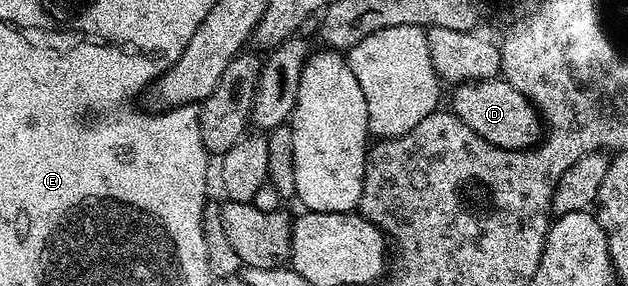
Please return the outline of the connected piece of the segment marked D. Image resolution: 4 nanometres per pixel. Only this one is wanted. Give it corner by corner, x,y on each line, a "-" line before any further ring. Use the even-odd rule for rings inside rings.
502,78
476,80
457,85
453,92
449,107
454,115
459,116
489,144
495,144
497,148
525,150
539,143
544,124
538,121
535,101
529,100
526,93
518,91
513,83
505,84

